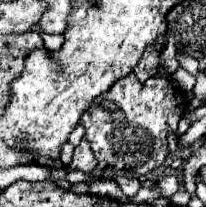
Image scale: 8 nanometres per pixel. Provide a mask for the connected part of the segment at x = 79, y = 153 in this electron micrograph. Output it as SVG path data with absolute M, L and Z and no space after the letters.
M83 139L83 141L81 141L81 145L79 145L79 147L75 147L73 159L71 159L71 163L69 163L65 169L67 169L67 171L81 169L81 171L87 171L87 173L91 173L91 171L95 171L95 165L97 165L97 161L93 159L93 155L91 155L91 149L89 149L87 141Z

